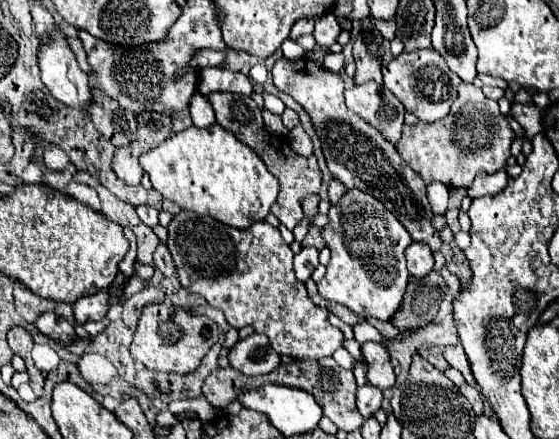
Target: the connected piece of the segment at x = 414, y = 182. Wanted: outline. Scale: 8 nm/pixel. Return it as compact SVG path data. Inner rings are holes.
M310 58L276 60L272 68L274 86L290 94L310 116L314 130L320 138L322 152L326 156L326 166L334 178L338 178L348 190L354 186L366 190L376 200L380 200L410 232L414 240L426 242L434 252L440 250L440 234L432 228L432 210L426 198L426 184L410 166L404 164L396 146L388 142L376 126L364 122L358 114L350 112L344 104L344 82L342 76L330 72Z

